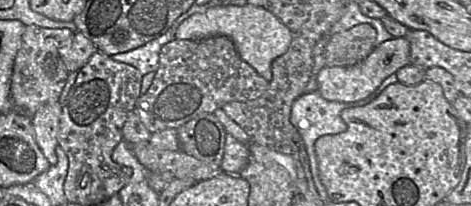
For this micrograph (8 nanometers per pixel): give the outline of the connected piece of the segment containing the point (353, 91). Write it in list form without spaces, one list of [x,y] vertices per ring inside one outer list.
[[[392,37],[377,45],[361,62],[347,67],[325,66],[318,74],[322,97],[336,102],[357,102],[369,97],[381,83],[403,66],[410,64],[410,43],[406,37]]]

